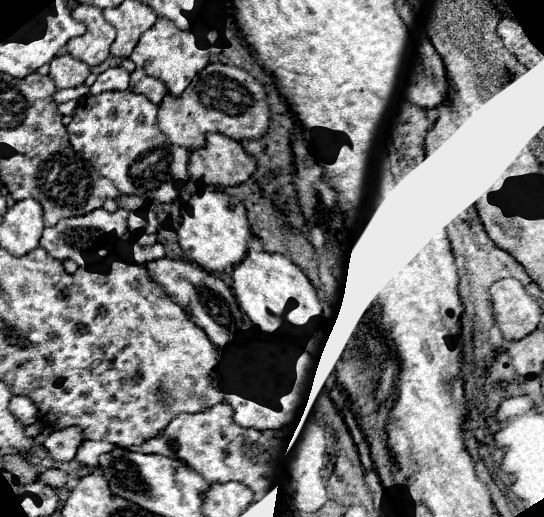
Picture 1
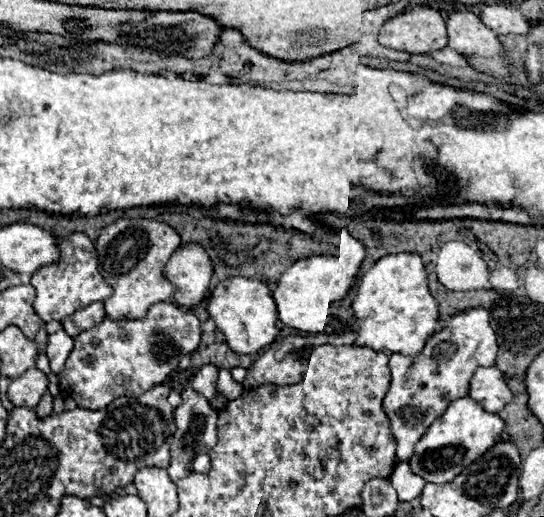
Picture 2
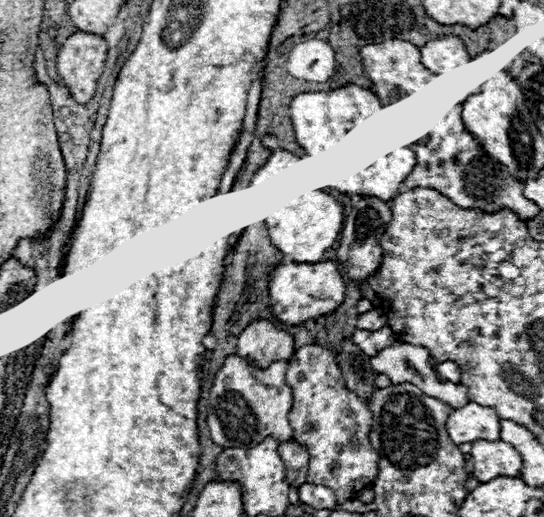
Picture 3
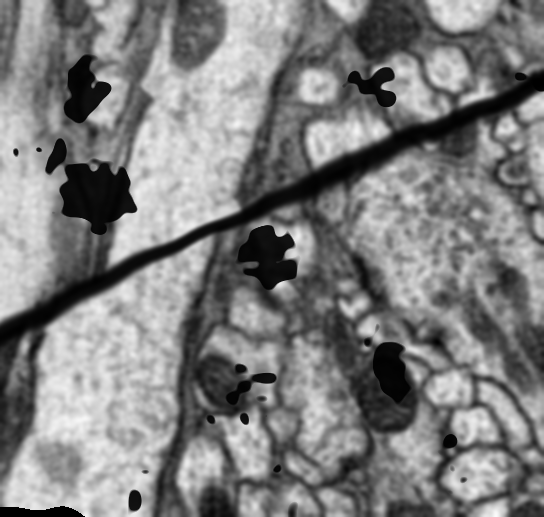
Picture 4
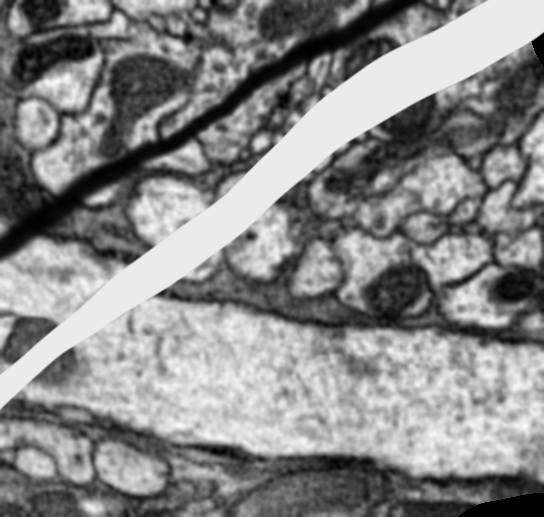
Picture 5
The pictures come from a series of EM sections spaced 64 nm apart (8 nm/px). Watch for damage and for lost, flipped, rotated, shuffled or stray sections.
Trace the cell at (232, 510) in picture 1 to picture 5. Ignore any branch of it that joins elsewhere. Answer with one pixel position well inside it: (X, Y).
(35, 124)

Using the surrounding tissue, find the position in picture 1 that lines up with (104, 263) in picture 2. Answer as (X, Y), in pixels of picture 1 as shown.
(204, 80)

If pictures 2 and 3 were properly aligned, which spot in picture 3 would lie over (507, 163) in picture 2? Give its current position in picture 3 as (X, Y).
(227, 0)

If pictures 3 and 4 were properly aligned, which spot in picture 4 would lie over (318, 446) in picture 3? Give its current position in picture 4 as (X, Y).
(307, 422)

